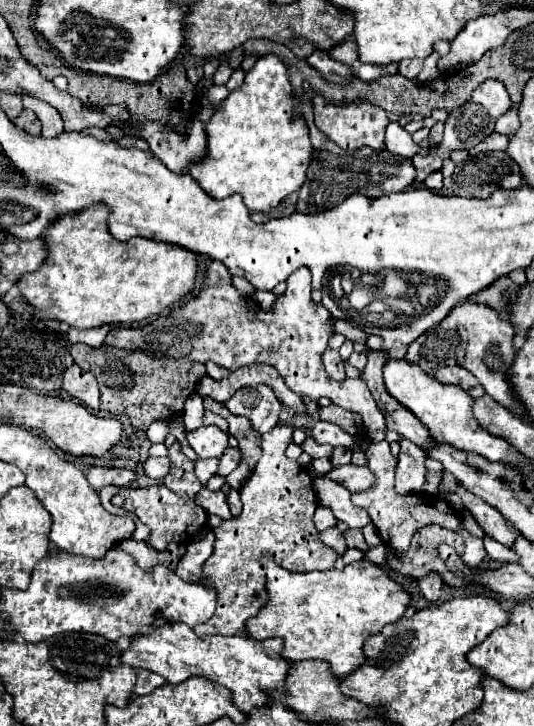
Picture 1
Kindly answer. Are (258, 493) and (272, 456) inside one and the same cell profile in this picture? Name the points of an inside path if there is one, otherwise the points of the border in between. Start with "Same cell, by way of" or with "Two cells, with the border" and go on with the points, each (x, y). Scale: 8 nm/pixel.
Same cell, by way of (267, 475)

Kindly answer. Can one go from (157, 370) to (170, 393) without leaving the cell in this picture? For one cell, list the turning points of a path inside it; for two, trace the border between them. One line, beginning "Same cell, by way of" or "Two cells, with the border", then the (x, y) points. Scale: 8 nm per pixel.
Same cell, by way of (158, 384)

